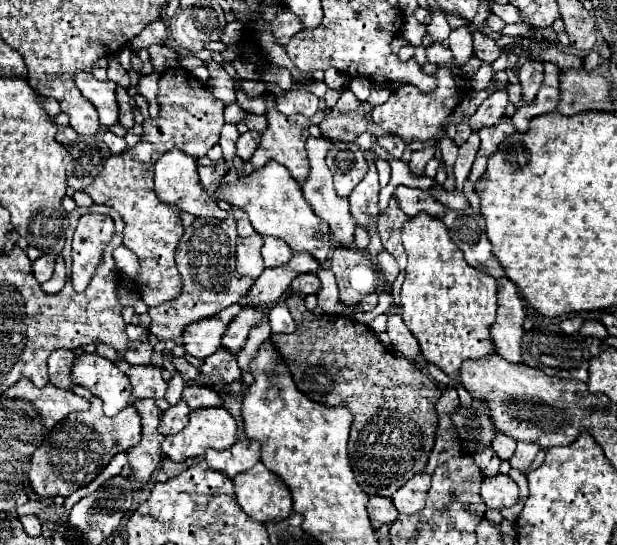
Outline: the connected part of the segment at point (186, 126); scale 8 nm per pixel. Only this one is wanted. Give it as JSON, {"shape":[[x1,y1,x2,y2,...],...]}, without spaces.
{"shape":[[166,70,160,78,158,104,160,116,148,116,148,102,144,96,136,96,138,108,144,112,144,134,136,148,128,148,120,156,110,156,104,170,84,190,96,204,108,204,116,208,124,218,124,246,130,248,140,260,138,292,148,306,156,306,172,300,180,294,180,274,176,272,174,252,184,226,178,216,178,208,162,204,154,194,154,162,172,148,180,148,188,156,202,158,218,142,224,126,224,104,216,100,204,84,200,84,186,70]]}

